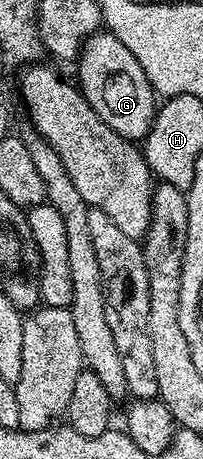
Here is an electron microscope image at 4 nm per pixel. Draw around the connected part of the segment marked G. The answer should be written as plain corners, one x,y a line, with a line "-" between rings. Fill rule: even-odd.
99,30
86,39
76,61
78,67
77,87
83,98
96,110
96,114
116,134
126,140
145,141
154,121
156,93
148,82
140,62
132,58
132,50
120,42
108,30

